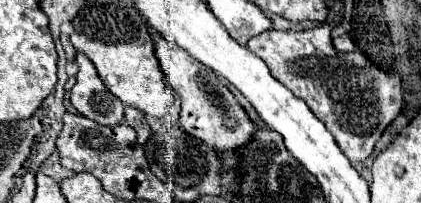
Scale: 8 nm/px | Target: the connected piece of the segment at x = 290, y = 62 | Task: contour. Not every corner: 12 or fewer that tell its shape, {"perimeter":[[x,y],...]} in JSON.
{"perimeter":[[328,23],[248,49],[350,161],[402,111],[400,75],[336,51]]}

